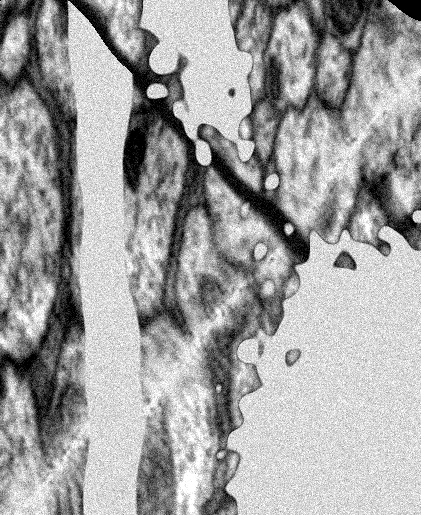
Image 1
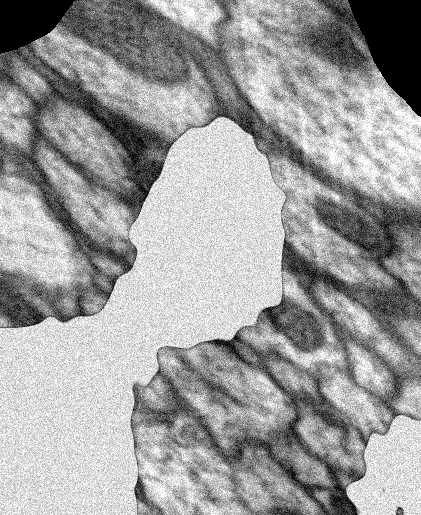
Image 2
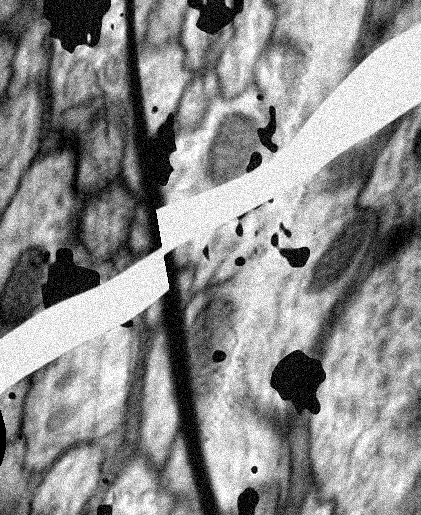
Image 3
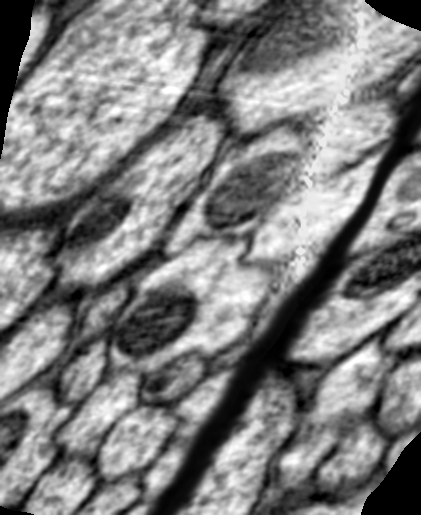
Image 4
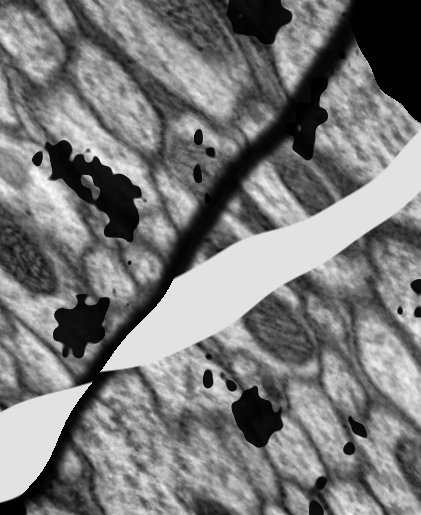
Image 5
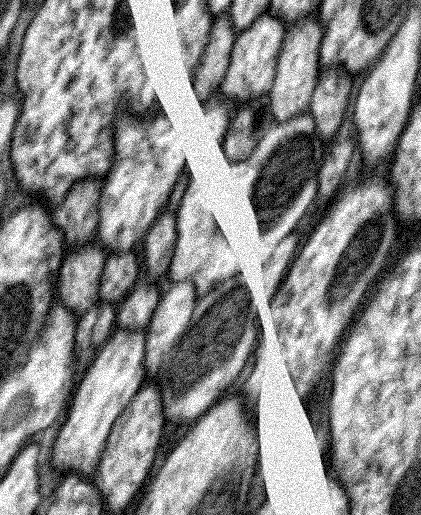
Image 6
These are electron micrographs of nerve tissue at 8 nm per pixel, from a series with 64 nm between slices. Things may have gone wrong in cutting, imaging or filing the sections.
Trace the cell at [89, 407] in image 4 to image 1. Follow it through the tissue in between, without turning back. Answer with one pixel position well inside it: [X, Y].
[251, 33]

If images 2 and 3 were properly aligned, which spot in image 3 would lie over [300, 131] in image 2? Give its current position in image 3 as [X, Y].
[338, 358]

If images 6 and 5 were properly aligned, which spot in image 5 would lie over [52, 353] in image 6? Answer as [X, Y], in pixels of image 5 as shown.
[58, 216]

